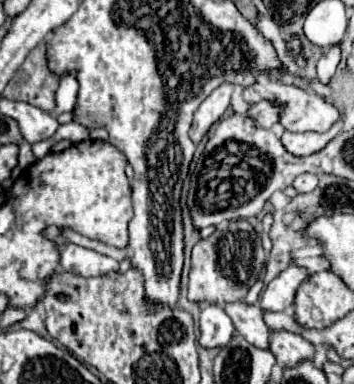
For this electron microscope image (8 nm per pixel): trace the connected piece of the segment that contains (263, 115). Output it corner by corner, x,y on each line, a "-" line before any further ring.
268,101
252,103
248,109
248,119
252,119
258,127
275,130
275,135
280,138
284,133
284,128
280,125
280,109
272,107

